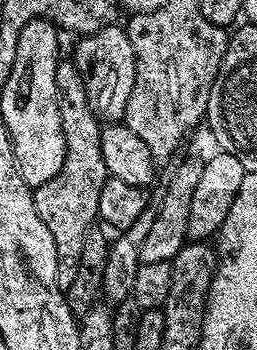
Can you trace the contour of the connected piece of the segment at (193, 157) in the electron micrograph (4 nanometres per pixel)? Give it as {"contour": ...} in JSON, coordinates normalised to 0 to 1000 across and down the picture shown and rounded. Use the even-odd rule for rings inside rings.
{"contour":[[[782,369],[747,386],[751,377],[728,397],[735,434],[724,437],[720,457],[677,489],[673,514],[646,534],[642,560],[630,563],[626,580],[607,583],[611,617],[572,666],[572,689],[549,694],[553,751],[658,751],[735,683],[732,620],[743,611],[747,563],[759,554],[763,531],[790,503],[794,474],[821,457],[821,449],[837,449],[864,431],[852,403],[837,403],[837,380]]]}

